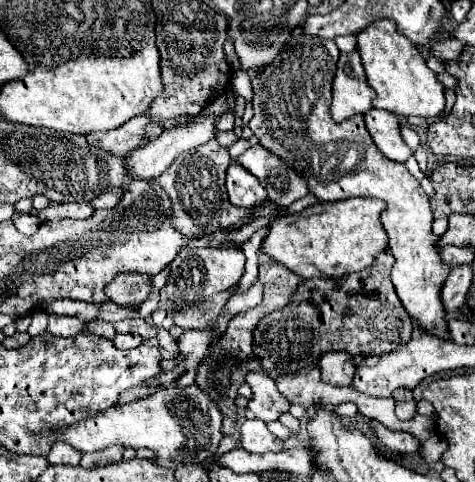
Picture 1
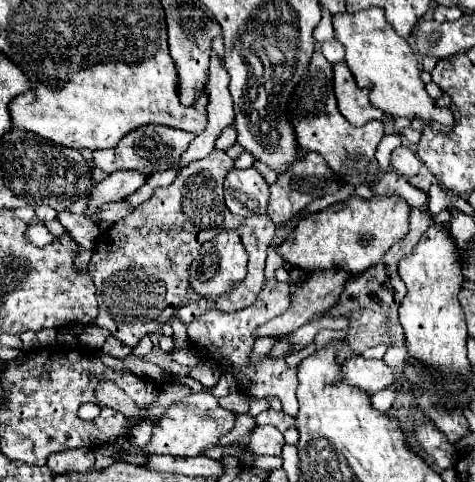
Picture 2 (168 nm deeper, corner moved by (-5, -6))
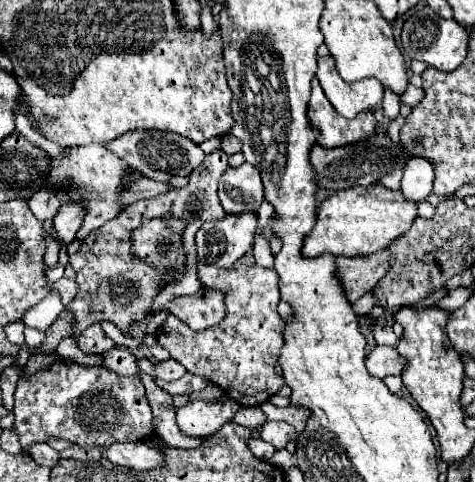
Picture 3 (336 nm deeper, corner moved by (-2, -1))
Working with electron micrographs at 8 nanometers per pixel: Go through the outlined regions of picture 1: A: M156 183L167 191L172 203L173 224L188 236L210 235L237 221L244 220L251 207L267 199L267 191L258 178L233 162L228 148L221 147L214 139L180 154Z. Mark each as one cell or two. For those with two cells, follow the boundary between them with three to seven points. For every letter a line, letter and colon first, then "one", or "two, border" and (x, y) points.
A: two, border (233, 162), (225, 170), (225, 186), (228, 199), (234, 205), (250, 208)

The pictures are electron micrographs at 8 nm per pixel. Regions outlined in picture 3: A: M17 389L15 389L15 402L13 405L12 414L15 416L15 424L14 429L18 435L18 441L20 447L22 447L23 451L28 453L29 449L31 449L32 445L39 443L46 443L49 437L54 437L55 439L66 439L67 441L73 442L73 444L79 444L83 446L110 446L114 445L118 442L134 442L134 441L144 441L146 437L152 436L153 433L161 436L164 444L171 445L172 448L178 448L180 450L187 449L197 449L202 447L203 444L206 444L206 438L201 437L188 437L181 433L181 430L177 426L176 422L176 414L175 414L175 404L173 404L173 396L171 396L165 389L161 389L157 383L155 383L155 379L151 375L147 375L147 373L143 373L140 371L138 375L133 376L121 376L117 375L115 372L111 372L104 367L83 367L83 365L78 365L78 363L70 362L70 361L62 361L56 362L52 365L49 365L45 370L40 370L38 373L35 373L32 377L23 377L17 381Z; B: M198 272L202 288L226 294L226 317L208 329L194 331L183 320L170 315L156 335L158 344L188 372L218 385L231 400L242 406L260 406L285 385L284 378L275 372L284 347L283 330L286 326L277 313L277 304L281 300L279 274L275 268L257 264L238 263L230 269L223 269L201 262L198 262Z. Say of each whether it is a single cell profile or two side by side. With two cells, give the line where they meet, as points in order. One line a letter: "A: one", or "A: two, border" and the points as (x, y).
A: two, border (138, 375), (151, 410), (154, 432)
B: one

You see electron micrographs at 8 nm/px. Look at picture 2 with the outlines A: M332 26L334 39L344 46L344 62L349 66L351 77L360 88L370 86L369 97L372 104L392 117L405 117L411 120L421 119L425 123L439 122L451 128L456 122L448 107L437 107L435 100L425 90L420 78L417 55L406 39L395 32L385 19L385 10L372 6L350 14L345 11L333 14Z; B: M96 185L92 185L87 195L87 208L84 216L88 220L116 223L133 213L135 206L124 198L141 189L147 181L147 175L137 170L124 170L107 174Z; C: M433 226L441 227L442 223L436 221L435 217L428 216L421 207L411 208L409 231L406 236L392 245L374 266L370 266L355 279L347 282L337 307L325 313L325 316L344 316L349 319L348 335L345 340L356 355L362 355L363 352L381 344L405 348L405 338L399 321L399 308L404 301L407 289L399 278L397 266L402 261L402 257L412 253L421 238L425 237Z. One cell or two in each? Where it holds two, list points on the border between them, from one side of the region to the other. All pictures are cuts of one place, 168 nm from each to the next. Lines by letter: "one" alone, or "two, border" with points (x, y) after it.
A: one
B: two, border (123, 199), (104, 204), (99, 209), (95, 220)
C: one

